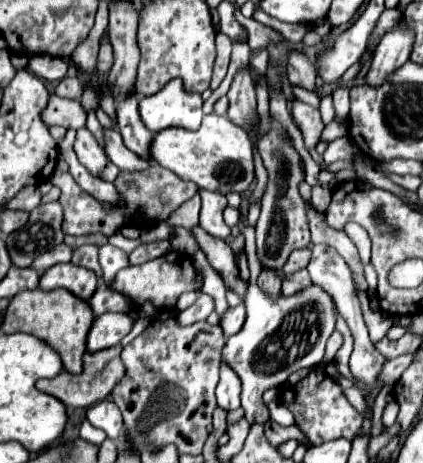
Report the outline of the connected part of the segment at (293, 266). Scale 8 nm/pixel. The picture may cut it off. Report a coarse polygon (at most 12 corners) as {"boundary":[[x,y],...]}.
{"boundary":[[298,249],[288,257],[286,275],[306,269],[312,251]]}

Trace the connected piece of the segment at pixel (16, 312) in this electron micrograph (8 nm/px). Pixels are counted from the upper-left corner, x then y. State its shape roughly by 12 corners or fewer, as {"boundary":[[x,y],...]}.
{"boundary":[[66,289],[10,299],[4,333],[48,341],[82,373],[94,311]]}

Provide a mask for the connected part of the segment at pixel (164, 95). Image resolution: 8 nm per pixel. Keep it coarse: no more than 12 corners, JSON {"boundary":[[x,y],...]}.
{"boundary":[[172,79],[140,99],[152,133],[196,131],[204,115],[200,93]]}

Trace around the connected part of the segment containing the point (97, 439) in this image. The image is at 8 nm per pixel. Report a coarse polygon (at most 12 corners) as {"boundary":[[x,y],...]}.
{"boundary":[[86,419],[80,425],[79,437],[97,445],[107,438],[104,431]]}

